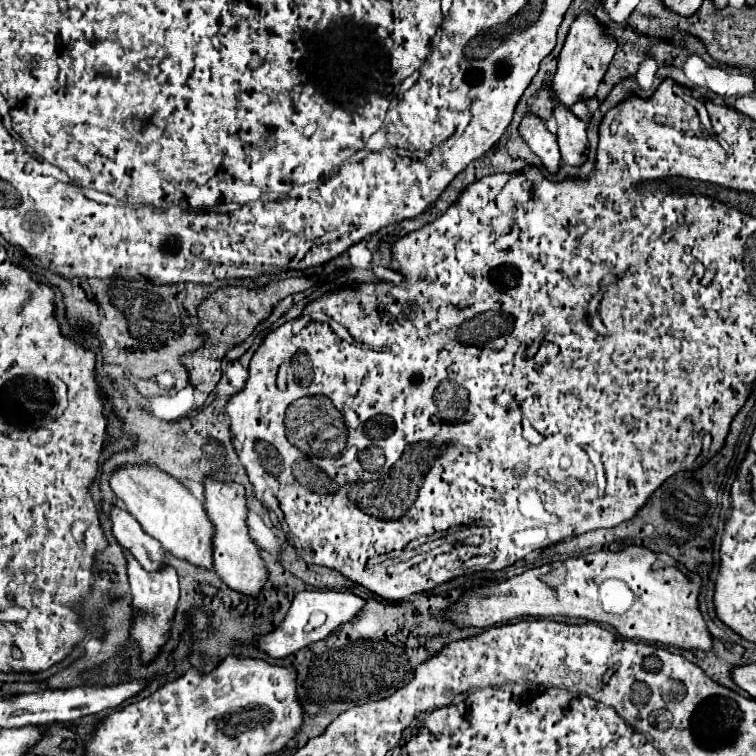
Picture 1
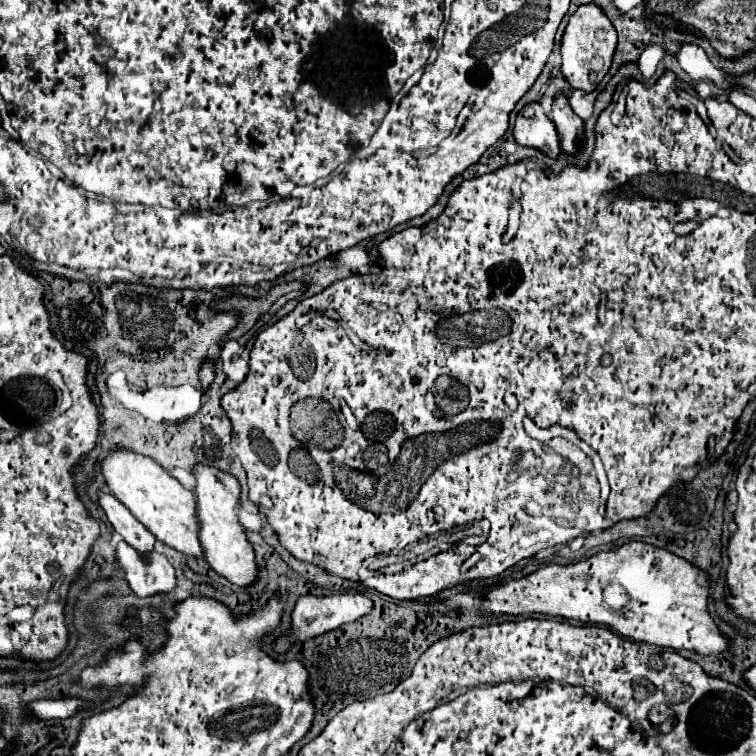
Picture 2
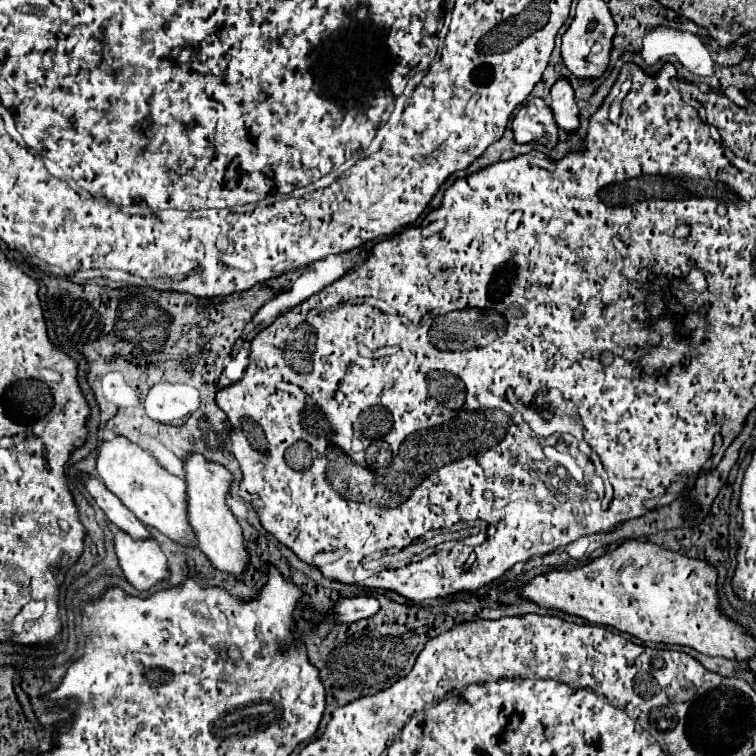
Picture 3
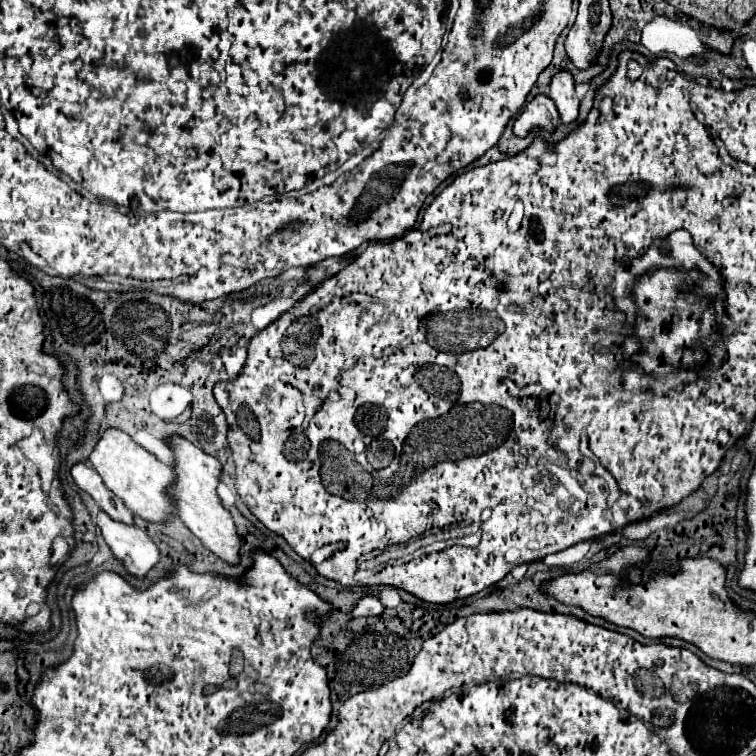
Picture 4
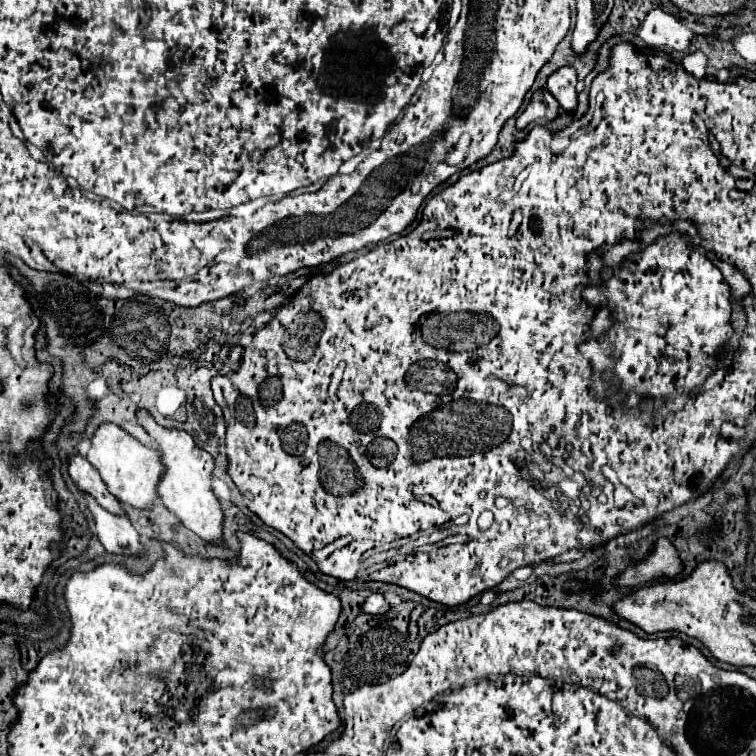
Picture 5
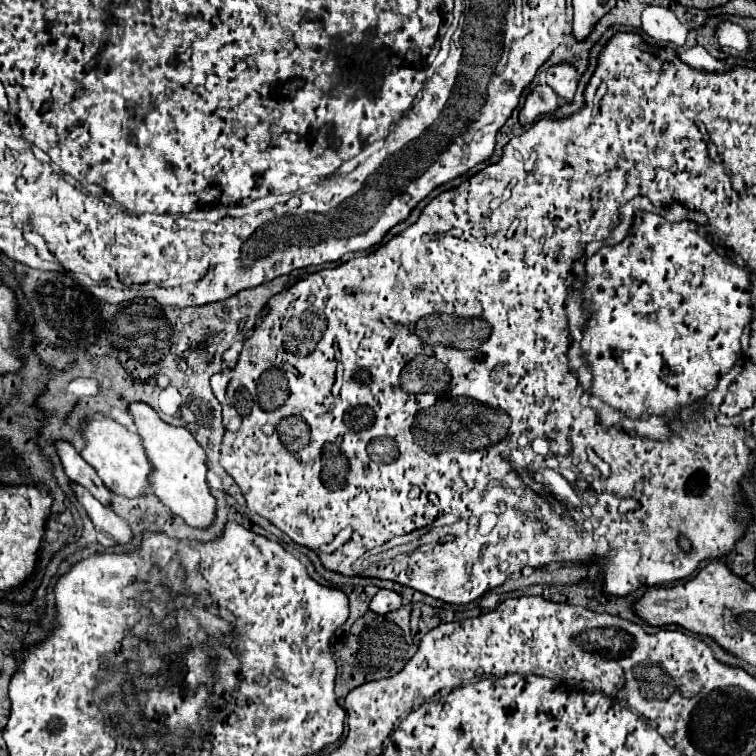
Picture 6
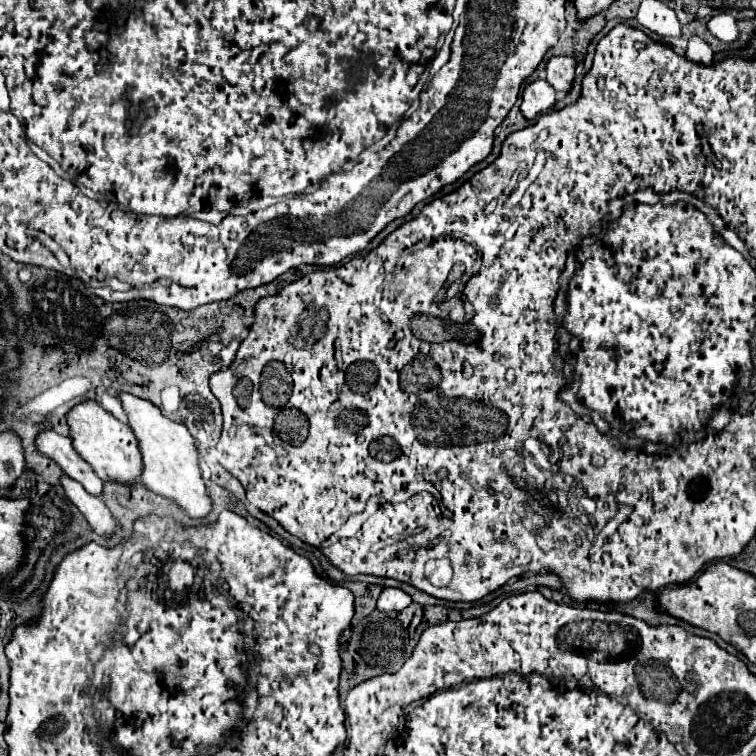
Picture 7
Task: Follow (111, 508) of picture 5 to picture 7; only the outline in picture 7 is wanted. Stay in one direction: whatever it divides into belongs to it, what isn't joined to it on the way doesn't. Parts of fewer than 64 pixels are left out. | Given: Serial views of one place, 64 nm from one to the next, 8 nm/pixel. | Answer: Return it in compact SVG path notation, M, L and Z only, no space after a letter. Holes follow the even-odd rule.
M44 430L38 440L36 440L38 450L52 458L66 476L70 476L72 480L80 482L90 494L94 496L102 496L102 480L96 476L96 472L76 454L72 440L66 436L56 434L54 430Z

